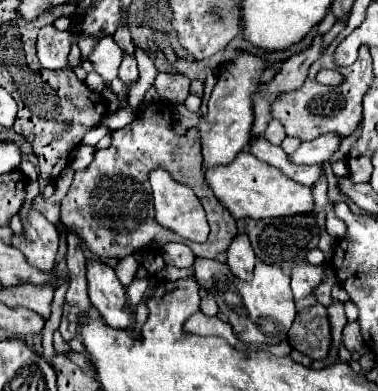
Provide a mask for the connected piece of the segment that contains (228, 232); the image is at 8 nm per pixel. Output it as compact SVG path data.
M215 196L211 200L203 200L203 202L205 202L203 208L207 212L207 220L211 226L209 240L203 244L187 240L187 244L199 258L217 258L219 254L223 254L227 250L231 238L237 234L237 224L235 224L233 216L217 202Z

